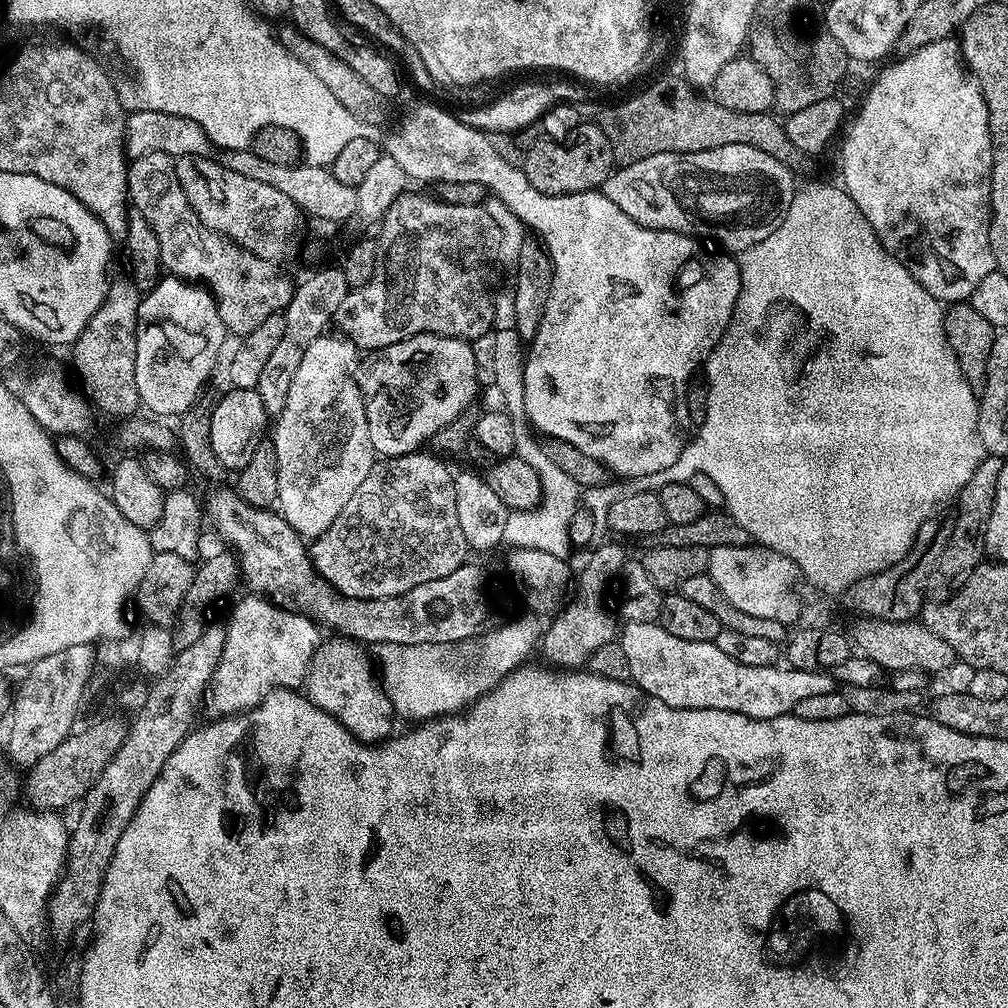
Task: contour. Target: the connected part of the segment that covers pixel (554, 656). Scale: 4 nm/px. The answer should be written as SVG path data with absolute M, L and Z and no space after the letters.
M604 544L601 548L595 548L591 549L593 552L589 554L584 569L581 572L579 569L575 577L570 599L551 617L549 624L552 625L549 628L547 625L542 632L542 652L544 648L544 656L549 660L547 663L560 670L576 670L587 665L596 650L615 641L618 636L618 624L616 628L607 606L604 605L604 591L612 579L613 583L623 573L626 555L624 556L624 548L620 544Z

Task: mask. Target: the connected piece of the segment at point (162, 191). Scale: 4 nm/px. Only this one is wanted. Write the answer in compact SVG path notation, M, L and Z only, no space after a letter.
M164 152L135 157L128 166L128 198L131 207L142 218L146 218L154 234L158 234L158 250L163 271L177 276L180 280L207 288L216 299L218 314L222 314L224 327L231 335L233 332L236 338L249 336L251 332L258 330L258 326L262 326L262 322L266 322L266 318L281 315L292 301L294 280L283 276L273 261L258 258L250 250L235 244L229 236L210 231L194 214L194 210L186 202L186 196L182 194L182 188L176 177L176 160L173 157L167 156Z

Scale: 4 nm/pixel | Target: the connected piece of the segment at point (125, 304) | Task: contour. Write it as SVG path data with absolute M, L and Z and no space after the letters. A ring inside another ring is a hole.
M113 279L98 314L94 314L86 330L71 345L72 364L80 375L79 387L99 415L101 412L104 416L128 418L135 408L141 407L136 385L136 319L141 299L140 289L131 280Z

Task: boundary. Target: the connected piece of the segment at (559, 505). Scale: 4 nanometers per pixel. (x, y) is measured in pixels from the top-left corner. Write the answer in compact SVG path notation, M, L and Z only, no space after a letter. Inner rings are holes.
M531 431L528 432L515 433L514 455L522 458L522 462L530 462L530 466L534 466L534 474L538 474L538 482L542 482L544 496L540 499L540 505L537 508L531 508L525 512L509 511L503 543L509 549L542 550L546 554L567 557L568 548L570 549L571 519L574 518L576 509L581 507L582 489L578 482L574 482L574 478L570 478L570 474L566 474L566 470L554 466L554 462L546 458L543 443L539 439L536 441L537 437Z

